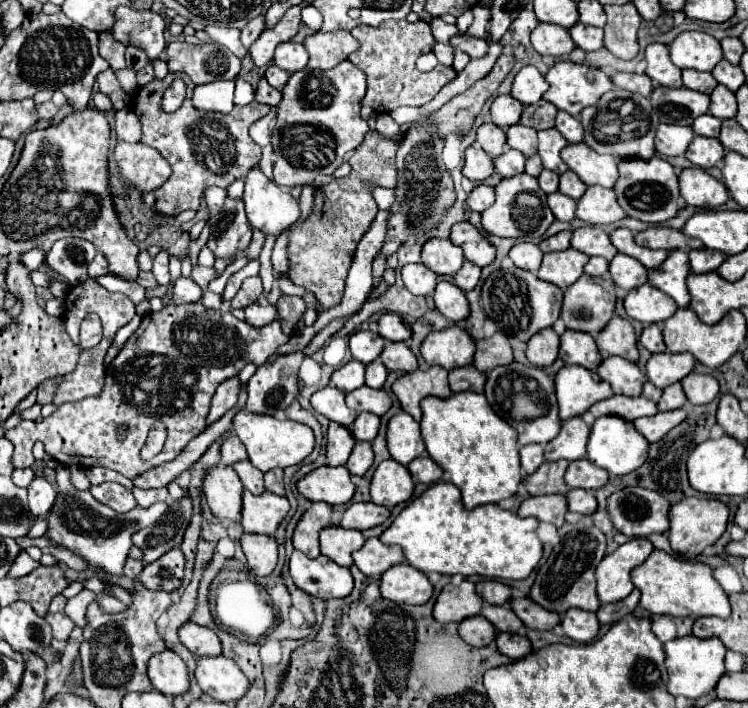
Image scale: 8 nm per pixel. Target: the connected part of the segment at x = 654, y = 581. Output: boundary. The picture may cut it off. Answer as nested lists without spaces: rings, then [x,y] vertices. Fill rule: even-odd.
[[[653,550],[641,566],[633,568],[631,580],[635,588],[641,592],[639,606],[643,606],[651,614],[697,616],[697,618],[699,616],[719,616],[719,618],[731,616],[727,594],[711,576],[711,568],[707,564],[701,564],[701,562],[695,564],[683,558],[679,560],[661,550]]]

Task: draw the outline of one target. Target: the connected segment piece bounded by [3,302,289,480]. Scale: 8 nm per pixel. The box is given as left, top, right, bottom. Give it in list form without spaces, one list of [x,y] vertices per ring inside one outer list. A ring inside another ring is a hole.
[[[201,302],[167,304],[163,310],[147,314],[141,320],[141,326],[123,344],[121,352],[107,368],[103,392],[79,402],[63,404],[49,418],[23,420],[3,434],[15,446],[13,468],[33,466],[35,460],[31,450],[33,444],[41,440],[45,452],[61,464],[69,465],[65,463],[65,456],[91,456],[101,466],[133,480],[137,474],[173,460],[193,436],[199,436],[207,428],[205,416],[209,414],[211,398],[223,380],[239,374],[247,362],[261,366],[287,340],[289,336],[281,332],[277,320],[253,328],[245,320],[237,320],[229,310],[209,310]],[[147,416],[165,424],[167,442],[153,460],[143,462],[139,450],[155,424],[155,420],[147,420]],[[121,426],[127,428],[123,442],[117,438]]]

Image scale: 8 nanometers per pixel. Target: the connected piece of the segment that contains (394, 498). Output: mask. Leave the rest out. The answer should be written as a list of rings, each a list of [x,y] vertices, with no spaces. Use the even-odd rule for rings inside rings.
[[[389,458],[377,466],[371,478],[371,500],[375,504],[393,508],[407,502],[413,494],[413,488],[415,486],[407,466]]]

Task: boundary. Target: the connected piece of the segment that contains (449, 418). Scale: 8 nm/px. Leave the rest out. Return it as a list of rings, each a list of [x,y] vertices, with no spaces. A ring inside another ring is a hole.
[[[457,392],[445,400],[427,396],[421,400],[421,410],[421,436],[427,452],[451,474],[451,482],[461,490],[465,508],[497,504],[517,492],[521,482],[517,432],[489,408],[483,394]]]

